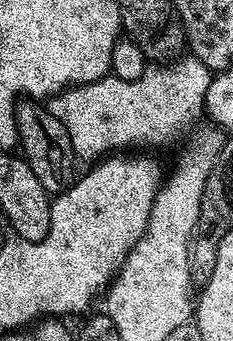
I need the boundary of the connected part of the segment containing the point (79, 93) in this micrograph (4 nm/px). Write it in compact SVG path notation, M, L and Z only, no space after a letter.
M180 58L170 66L149 66L137 81L122 81L121 78L108 74L100 80L88 84L76 84L56 93L46 101L46 108L55 108L53 118L63 116L61 126L71 128L71 145L80 161L95 162L104 154L115 154L120 150L131 150L135 146L131 140L139 132L151 132L151 136L163 136L163 132L182 133L186 124L191 124L205 112L207 91L211 85L211 69L194 58Z

